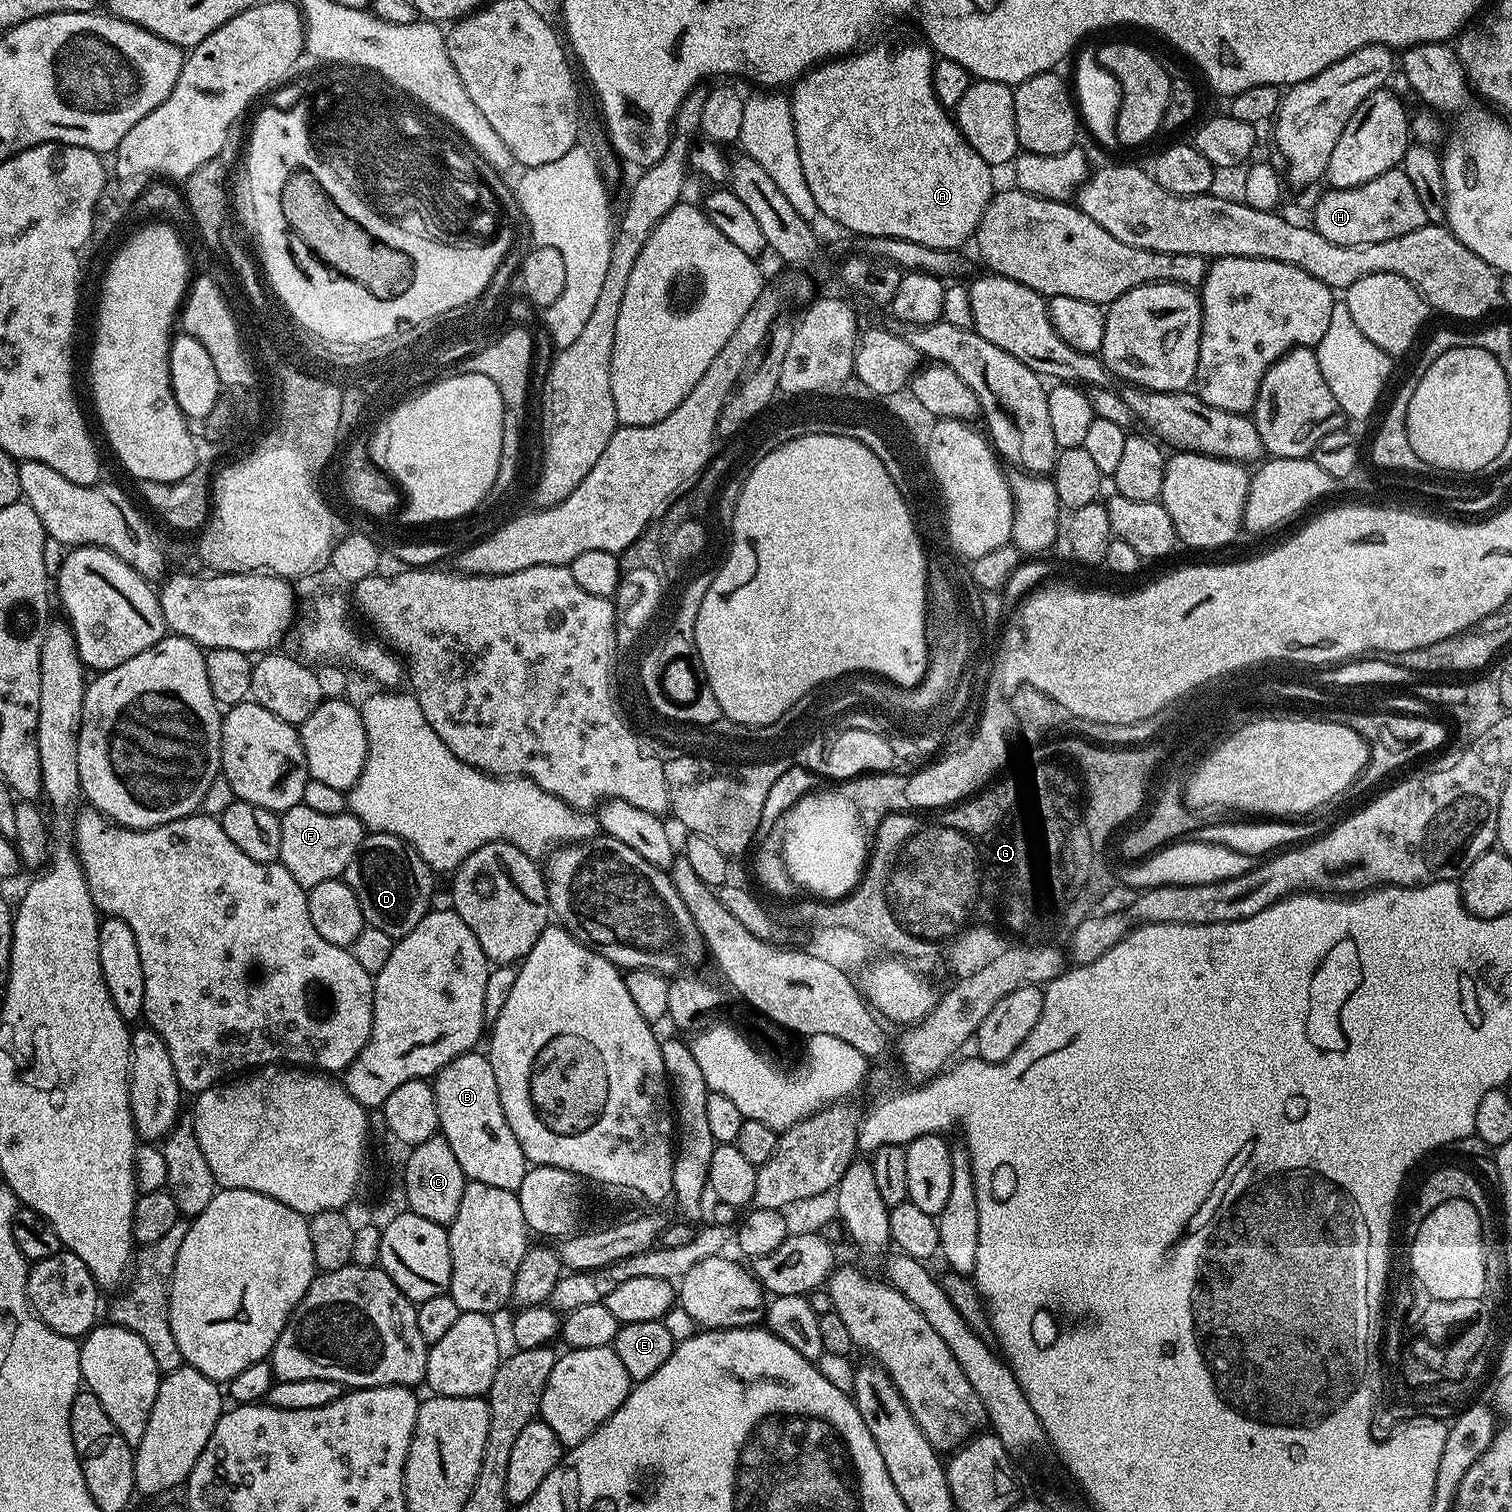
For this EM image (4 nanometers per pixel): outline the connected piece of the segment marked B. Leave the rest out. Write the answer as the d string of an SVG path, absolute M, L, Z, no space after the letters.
M480 1050L463 1052L442 1066L431 1085L438 1102L440 1132L450 1142L450 1150L454 1150L454 1158L458 1158L465 1177L471 1182L486 1182L486 1186L517 1193L530 1165L522 1146L518 1146L518 1138L514 1138L514 1130L510 1130L510 1122L506 1122L498 1082L487 1055Z

